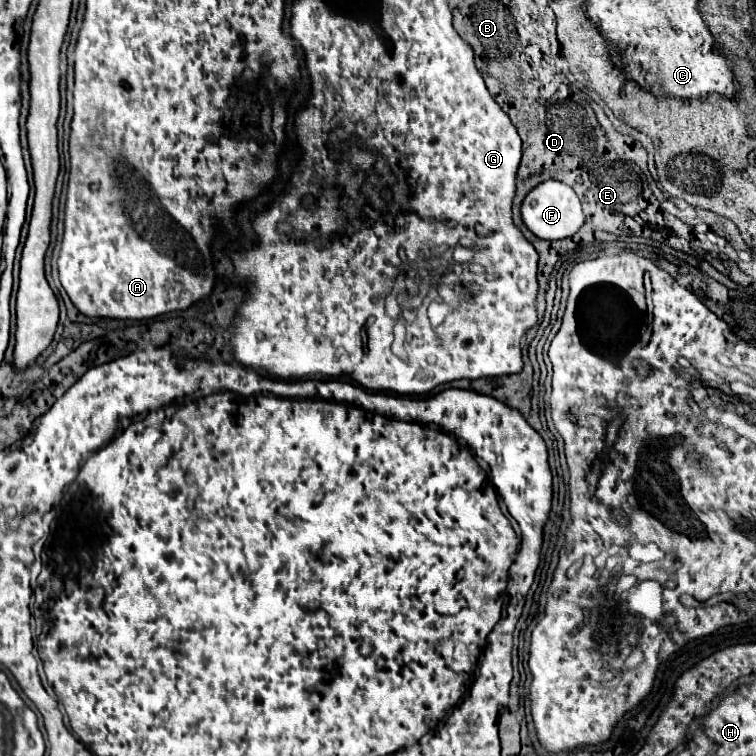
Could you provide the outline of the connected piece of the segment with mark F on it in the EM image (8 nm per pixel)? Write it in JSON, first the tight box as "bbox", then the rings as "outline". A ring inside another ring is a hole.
{"bbox":[521,181,585,239],"outline":[[[543,181],[539,187],[535,187],[533,191],[527,193],[527,197],[521,203],[521,219],[525,223],[525,227],[539,239],[565,239],[575,235],[581,225],[585,223],[585,215],[581,211],[581,203],[575,195],[575,191],[561,183],[561,181]]]}

